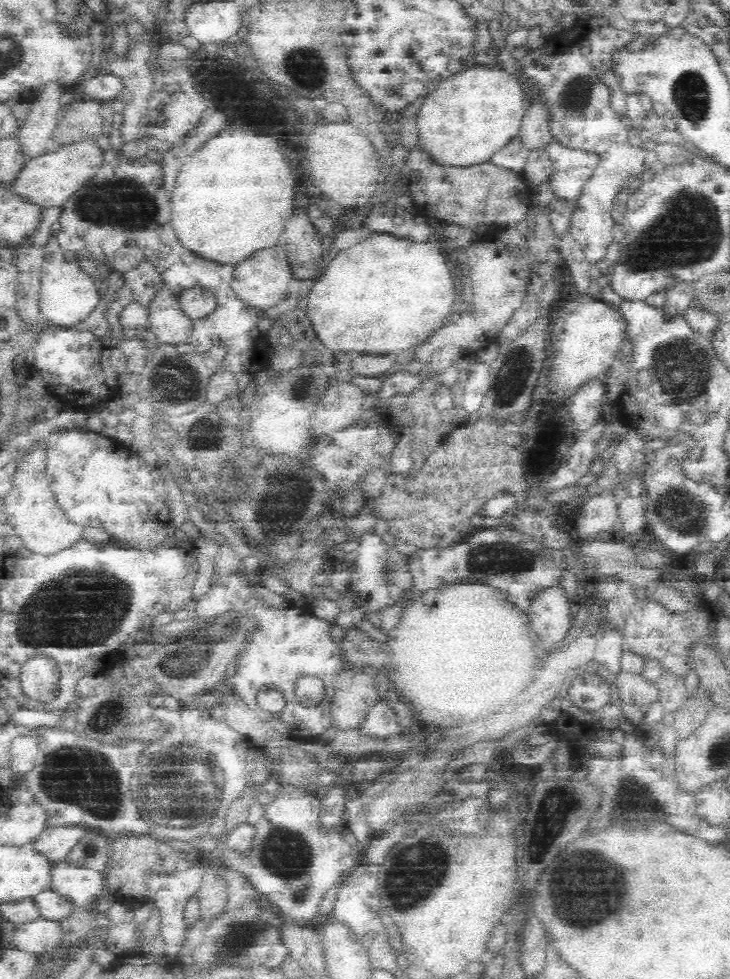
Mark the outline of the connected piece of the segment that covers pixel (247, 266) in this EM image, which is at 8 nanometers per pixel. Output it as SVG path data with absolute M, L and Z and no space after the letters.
M272 246L272 248L256 251L252 258L240 262L234 268L231 287L238 295L238 298L242 299L248 306L266 312L270 307L276 306L289 297L289 290L294 282L293 272L286 252L282 248Z

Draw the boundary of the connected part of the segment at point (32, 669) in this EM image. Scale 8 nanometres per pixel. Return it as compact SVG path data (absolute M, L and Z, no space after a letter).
M40 655L31 658L22 668L19 678L23 695L35 702L50 703L58 697L61 674L52 658Z

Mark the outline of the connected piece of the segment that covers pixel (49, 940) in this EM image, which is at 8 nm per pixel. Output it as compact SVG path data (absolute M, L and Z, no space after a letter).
M38 917L32 922L17 926L12 932L14 948L46 957L60 944L62 929L58 921Z

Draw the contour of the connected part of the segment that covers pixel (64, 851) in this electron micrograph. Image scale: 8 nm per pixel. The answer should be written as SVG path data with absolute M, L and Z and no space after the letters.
M80 826L47 827L34 842L32 847L48 858L50 862L66 861L70 850L85 836Z

